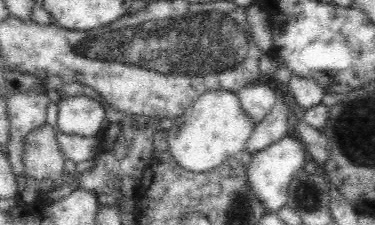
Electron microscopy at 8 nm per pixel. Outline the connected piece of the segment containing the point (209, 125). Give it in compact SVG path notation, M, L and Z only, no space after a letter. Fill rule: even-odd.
M226 90L200 95L192 108L176 120L169 131L169 149L180 167L193 173L208 172L229 159L238 158L246 150L256 125L242 108L237 92Z

